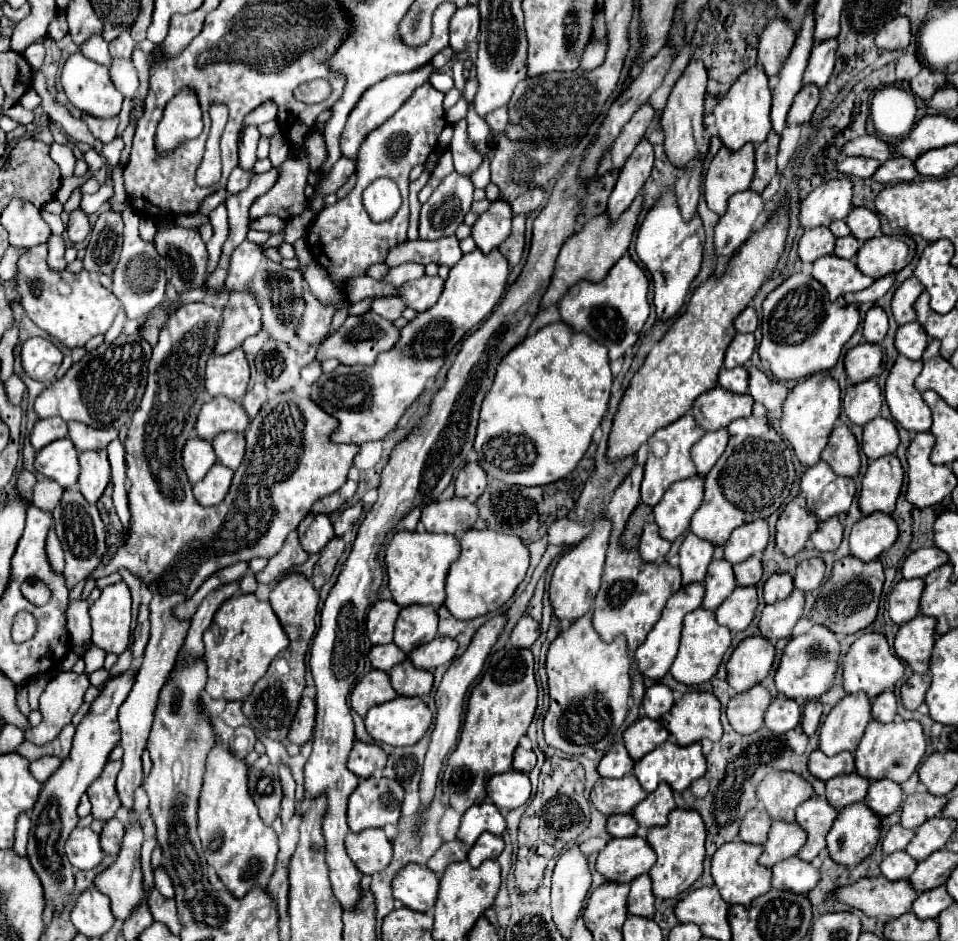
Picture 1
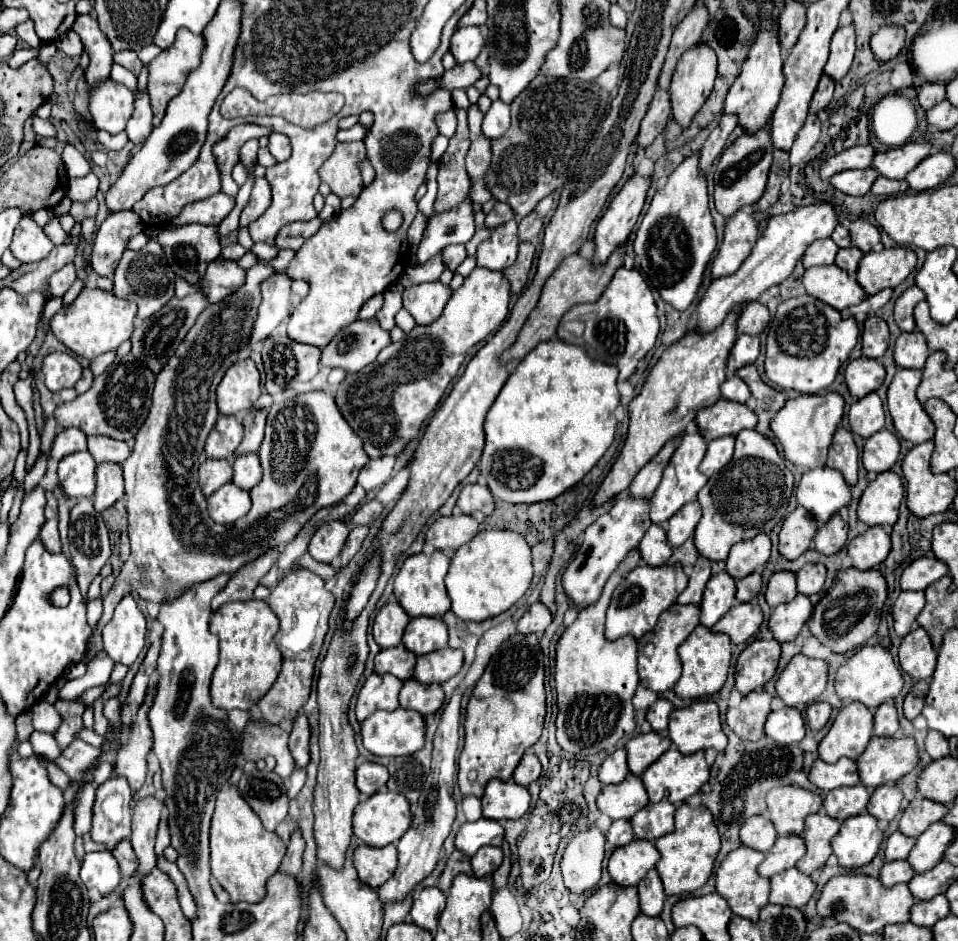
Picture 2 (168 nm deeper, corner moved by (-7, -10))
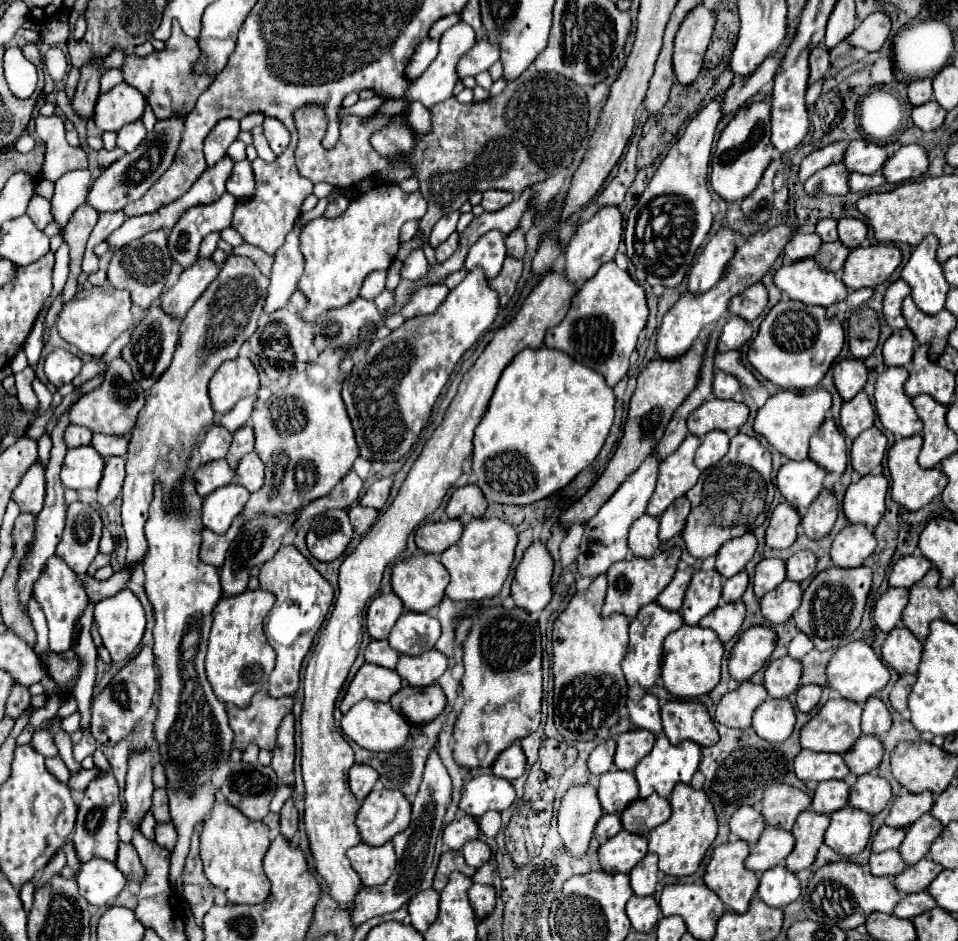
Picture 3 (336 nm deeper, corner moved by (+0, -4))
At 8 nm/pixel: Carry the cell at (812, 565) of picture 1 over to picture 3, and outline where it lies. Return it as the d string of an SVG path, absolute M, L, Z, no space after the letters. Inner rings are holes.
M808 550L796 552L786 562L786 578L794 580L794 582L804 582L804 580L812 578L814 570L816 570L816 556Z

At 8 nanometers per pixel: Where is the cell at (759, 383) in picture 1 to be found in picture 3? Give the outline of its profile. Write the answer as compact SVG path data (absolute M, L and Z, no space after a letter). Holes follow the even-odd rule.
M730 350L730 352L718 352L714 358L714 366L718 370L724 370L728 374L732 374L742 386L746 388L756 388L758 380L752 376L752 372L742 364L740 360L740 352L738 350Z

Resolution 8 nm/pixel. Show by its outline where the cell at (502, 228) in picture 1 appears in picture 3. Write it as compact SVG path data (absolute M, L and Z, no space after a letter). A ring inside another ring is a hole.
M490 230L470 248L466 258L466 270L482 268L486 280L492 280L502 270L504 258L506 258L504 234L498 230Z

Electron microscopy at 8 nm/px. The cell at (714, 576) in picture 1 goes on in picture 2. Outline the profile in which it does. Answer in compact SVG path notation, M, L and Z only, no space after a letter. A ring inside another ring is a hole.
M727 572L709 578L701 600L701 624L711 628L735 600L735 580Z

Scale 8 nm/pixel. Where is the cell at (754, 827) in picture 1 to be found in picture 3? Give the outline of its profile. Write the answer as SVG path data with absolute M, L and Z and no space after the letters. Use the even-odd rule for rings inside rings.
M742 806L734 812L734 816L730 818L730 830L744 842L748 842L750 846L760 838L762 830L764 830L764 818L758 810L754 810L752 806Z

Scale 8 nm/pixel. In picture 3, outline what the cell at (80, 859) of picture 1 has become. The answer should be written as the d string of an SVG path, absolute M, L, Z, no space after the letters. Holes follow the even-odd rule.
M102 858L82 864L82 870L78 874L80 894L92 906L106 906L124 890L124 886L124 874L112 862Z

